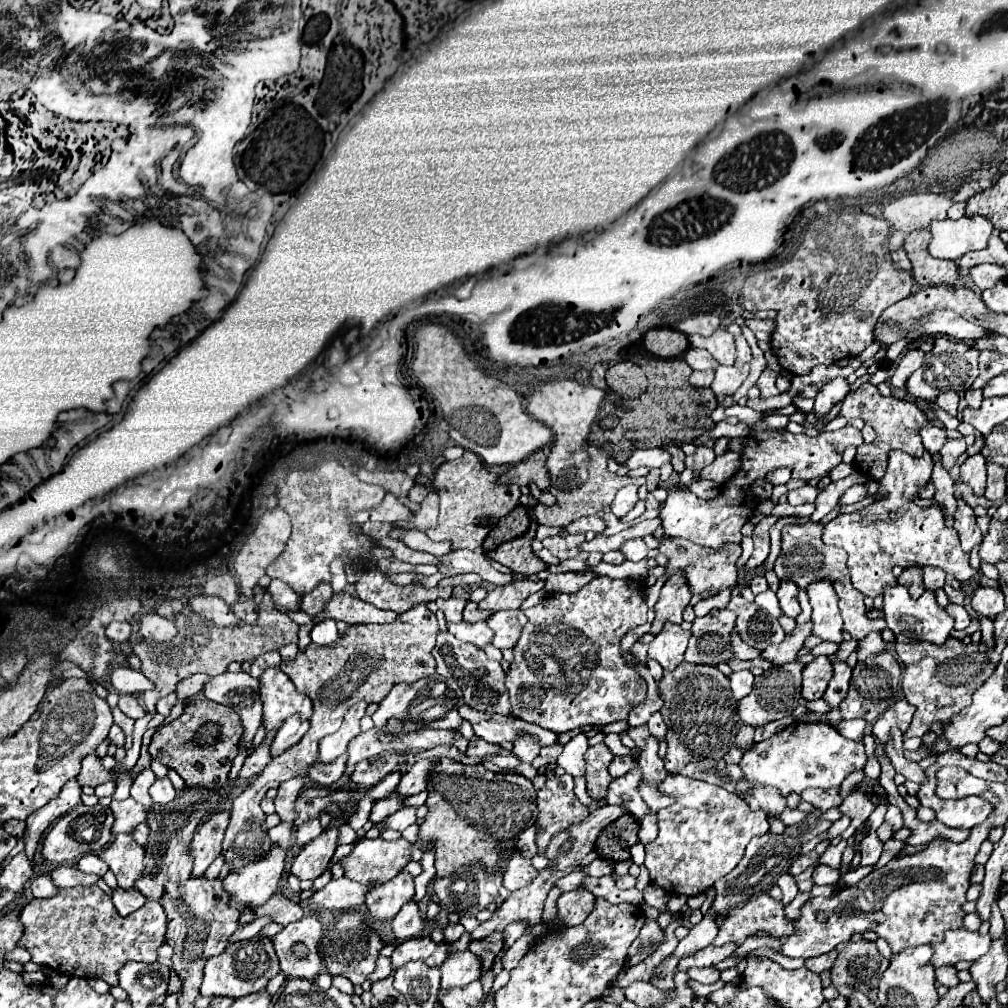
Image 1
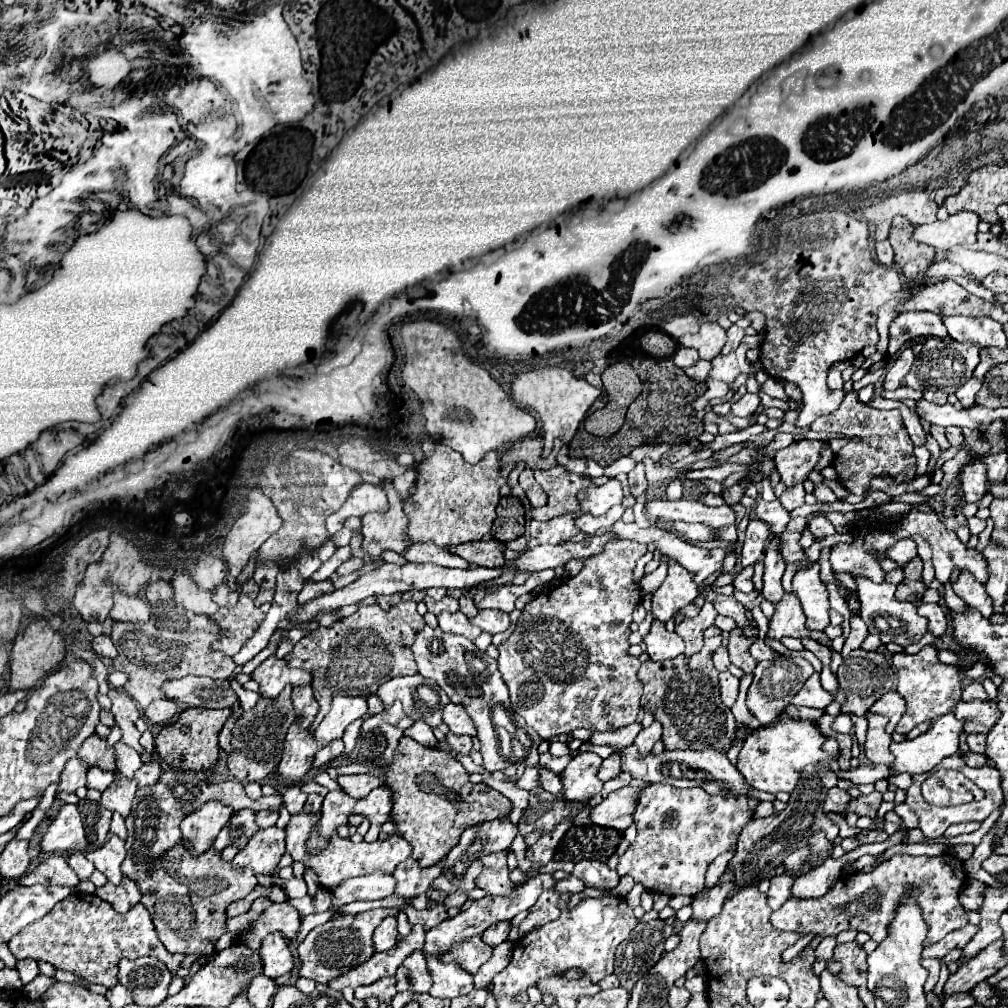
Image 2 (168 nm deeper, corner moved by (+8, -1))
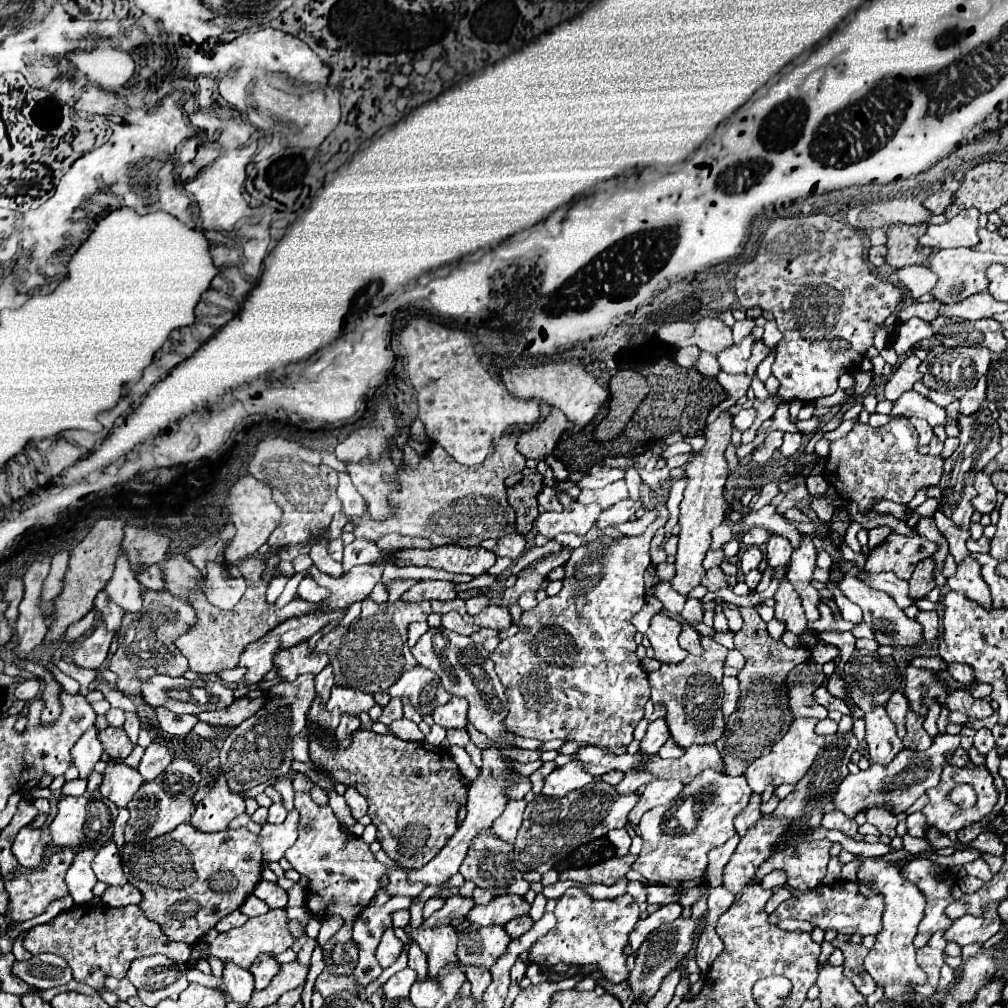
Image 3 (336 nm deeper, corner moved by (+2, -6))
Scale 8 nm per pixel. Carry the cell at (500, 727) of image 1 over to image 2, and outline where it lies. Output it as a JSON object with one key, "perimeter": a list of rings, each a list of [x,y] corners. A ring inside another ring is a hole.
{"perimeter":[[[447,704],[443,708],[443,722],[451,728],[455,734],[467,734],[475,736],[475,724],[469,720],[467,712],[459,704]]]}

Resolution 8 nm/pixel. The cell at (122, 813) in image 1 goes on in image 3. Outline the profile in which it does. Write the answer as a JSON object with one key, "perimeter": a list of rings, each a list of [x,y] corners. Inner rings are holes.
{"perimeter":[[[107,765],[103,771],[103,783],[99,791],[117,807],[127,807],[127,803],[141,785],[143,777],[137,769],[131,769],[127,765]]]}

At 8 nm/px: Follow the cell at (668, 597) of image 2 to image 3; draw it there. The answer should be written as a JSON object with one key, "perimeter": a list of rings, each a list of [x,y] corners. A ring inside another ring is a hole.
{"perimeter":[[[721,411],[721,415],[703,429],[703,437],[707,439],[707,443],[685,467],[687,487],[685,487],[685,497],[681,501],[681,511],[679,511],[681,533],[679,533],[679,547],[677,547],[677,559],[675,559],[677,575],[671,581],[673,589],[683,595],[687,595],[693,587],[697,587],[701,577],[705,575],[705,569],[701,563],[711,545],[711,529],[721,525],[721,521],[725,519],[725,511],[729,507],[727,501],[723,499],[723,485],[727,479],[725,449],[731,441],[731,431],[733,431],[731,419],[733,417],[729,411]]]}

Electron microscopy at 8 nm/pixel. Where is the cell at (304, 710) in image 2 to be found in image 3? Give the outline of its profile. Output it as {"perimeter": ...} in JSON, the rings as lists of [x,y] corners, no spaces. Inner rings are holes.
{"perimeter":[[[327,665],[321,673],[317,673],[315,677],[315,689],[317,689],[317,695],[321,697],[321,701],[327,701],[329,699],[329,691],[333,687],[333,665]]]}

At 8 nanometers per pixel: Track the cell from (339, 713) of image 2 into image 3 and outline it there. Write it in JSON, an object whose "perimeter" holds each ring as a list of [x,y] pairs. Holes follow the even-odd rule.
{"perimeter":[[[333,685],[331,697],[327,701],[327,709],[333,711],[335,707],[341,709],[341,713],[359,715],[361,711],[369,711],[375,705],[373,695],[361,693],[359,689],[343,689],[339,685]]]}

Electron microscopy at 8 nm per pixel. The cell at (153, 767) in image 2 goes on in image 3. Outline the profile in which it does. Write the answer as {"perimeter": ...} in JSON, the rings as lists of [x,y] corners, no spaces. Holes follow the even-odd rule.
{"perimeter":[[[151,743],[143,757],[141,757],[141,765],[139,765],[139,773],[143,775],[145,781],[153,781],[157,775],[161,775],[165,771],[165,767],[171,763],[171,753],[165,745],[161,743]]]}

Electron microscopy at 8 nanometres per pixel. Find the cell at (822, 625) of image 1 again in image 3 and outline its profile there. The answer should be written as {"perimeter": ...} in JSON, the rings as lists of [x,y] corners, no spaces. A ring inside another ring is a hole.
{"perimeter":[[[805,535],[799,543],[799,547],[793,551],[793,557],[789,561],[789,571],[787,571],[787,579],[791,581],[791,585],[795,587],[795,591],[799,593],[807,619],[815,621],[819,619],[819,593],[817,589],[811,585],[811,575],[815,569],[815,545],[811,535]]]}

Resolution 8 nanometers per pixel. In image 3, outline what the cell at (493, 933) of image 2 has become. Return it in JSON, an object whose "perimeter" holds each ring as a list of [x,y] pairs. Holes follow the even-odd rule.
{"perimeter":[[[525,915],[525,917],[515,917],[513,921],[509,921],[509,925],[505,925],[505,931],[511,935],[511,939],[517,939],[523,933],[527,933],[531,927],[533,927],[533,919]]]}

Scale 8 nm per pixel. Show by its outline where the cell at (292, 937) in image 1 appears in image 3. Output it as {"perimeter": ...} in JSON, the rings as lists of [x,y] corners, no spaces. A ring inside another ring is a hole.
{"perimeter":[[[273,955],[257,957],[257,961],[249,969],[255,975],[255,991],[261,991],[269,985],[269,981],[279,973],[279,963]]]}

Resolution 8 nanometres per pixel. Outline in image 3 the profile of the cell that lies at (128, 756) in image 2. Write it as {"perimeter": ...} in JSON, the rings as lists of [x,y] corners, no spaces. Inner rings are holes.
{"perimeter":[[[125,713],[125,725],[123,729],[127,731],[129,739],[133,745],[137,745],[137,735],[139,735],[139,717],[135,713]]]}

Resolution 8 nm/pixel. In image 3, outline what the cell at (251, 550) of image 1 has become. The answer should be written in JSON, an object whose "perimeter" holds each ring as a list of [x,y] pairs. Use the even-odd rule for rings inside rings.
{"perimeter":[[[243,475],[227,493],[225,501],[223,501],[227,513],[229,513],[229,519],[233,521],[237,533],[235,537],[231,539],[231,543],[227,545],[225,549],[225,561],[229,565],[237,565],[241,559],[257,553],[257,549],[267,543],[267,537],[273,533],[273,529],[279,525],[281,521],[281,509],[275,505],[275,501],[271,499],[271,489],[257,481],[255,477],[251,475]]]}

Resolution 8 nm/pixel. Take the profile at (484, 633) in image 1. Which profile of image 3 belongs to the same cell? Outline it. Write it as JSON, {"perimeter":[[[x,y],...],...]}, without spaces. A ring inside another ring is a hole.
{"perimeter":[[[457,611],[443,615],[441,625],[443,625],[445,629],[449,629],[449,631],[459,633],[459,635],[471,635],[471,633],[479,631],[479,627],[477,627],[477,625],[467,625],[467,623],[461,619],[461,615],[459,615]]]}

